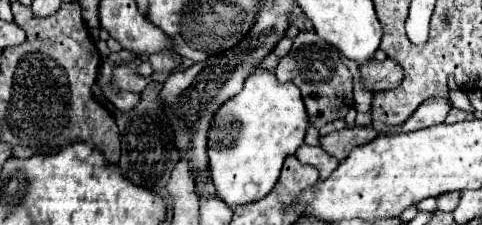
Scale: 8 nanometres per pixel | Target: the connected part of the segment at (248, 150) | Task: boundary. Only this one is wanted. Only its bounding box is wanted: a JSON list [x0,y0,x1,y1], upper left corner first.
[208,68,308,206]

